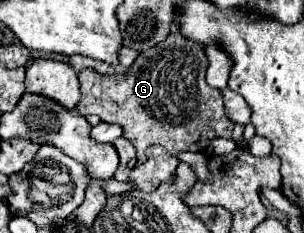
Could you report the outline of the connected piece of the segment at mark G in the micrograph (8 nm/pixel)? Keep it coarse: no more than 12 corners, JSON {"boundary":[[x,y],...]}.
{"boundary":[[179,31],[125,73],[79,71],[77,113],[143,163],[231,139],[207,57]]}

